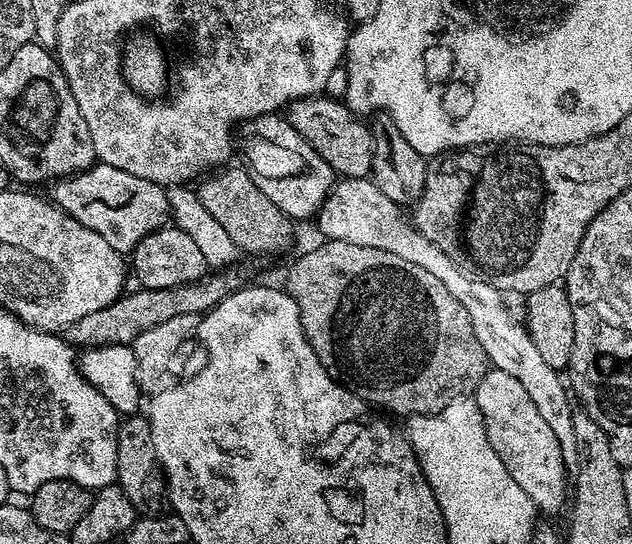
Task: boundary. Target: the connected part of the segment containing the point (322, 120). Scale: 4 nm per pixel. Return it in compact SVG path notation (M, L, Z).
M313 96L300 98L296 102L289 102L286 107L288 123L322 156L325 167L329 171L337 170L340 178L366 178L372 172L372 143L373 133L363 126L361 119L353 114L339 97L324 98Z

